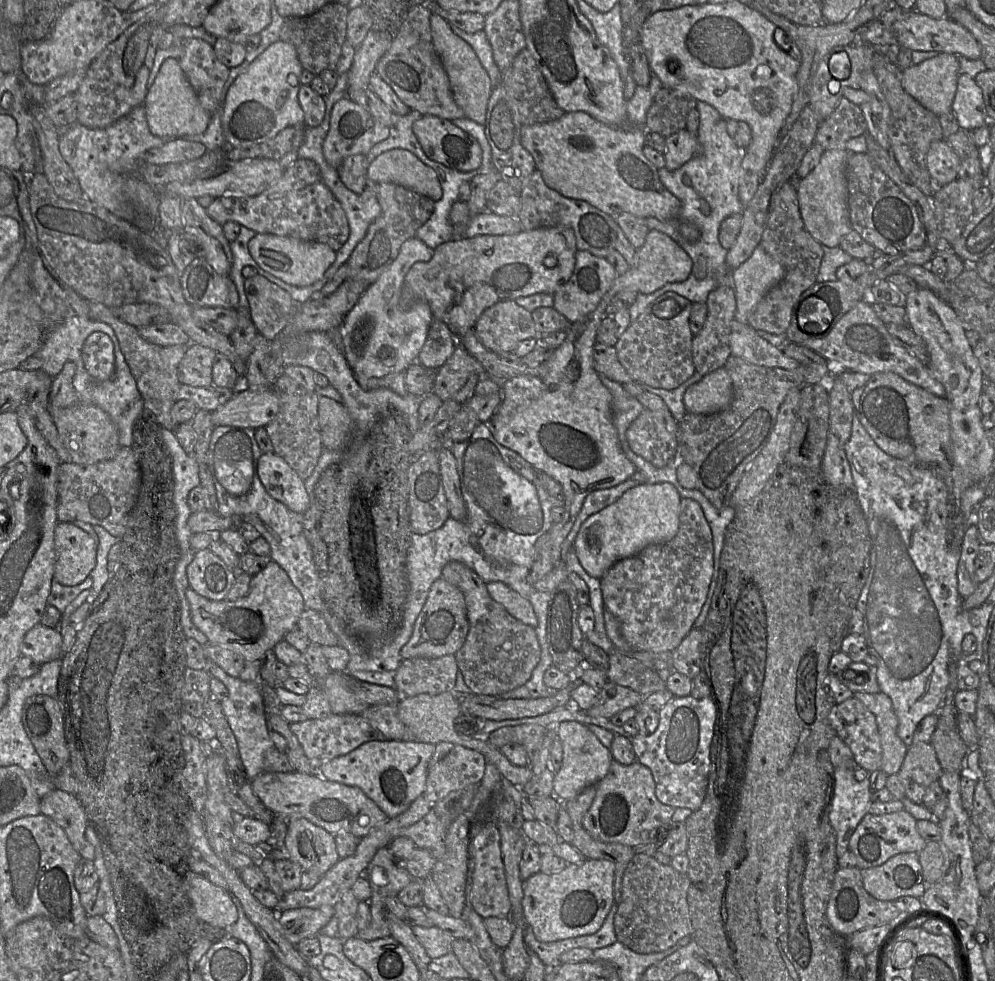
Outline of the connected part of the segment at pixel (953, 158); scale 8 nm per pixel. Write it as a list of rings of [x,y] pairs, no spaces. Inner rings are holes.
[[[946,140],[931,143],[926,164],[935,186],[943,186],[959,178],[960,163],[960,156]]]

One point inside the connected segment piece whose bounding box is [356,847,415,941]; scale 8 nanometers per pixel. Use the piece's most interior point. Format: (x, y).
(387, 877)

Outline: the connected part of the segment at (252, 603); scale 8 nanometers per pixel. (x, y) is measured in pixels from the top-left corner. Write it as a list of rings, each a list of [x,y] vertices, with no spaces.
[[[275,561],[252,576],[249,592],[237,600],[209,600],[188,587],[186,598],[194,625],[208,641],[240,655],[247,664],[258,664],[265,653],[292,629],[305,609],[303,597]]]

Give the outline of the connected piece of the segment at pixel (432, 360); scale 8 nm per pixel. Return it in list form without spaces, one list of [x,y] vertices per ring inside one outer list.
[[[434,319],[416,362],[436,371],[445,364],[457,345],[457,339],[448,325],[442,320]]]

